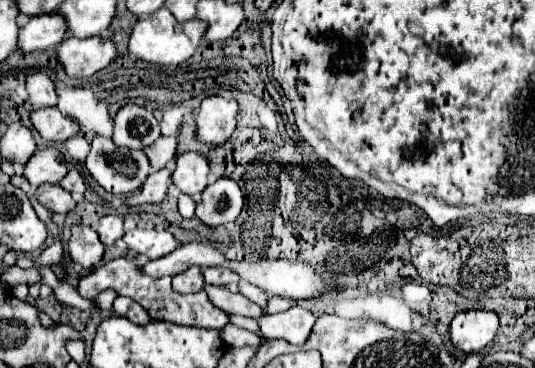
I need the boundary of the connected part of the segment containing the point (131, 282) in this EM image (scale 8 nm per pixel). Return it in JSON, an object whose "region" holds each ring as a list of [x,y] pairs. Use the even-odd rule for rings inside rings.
{"region":[[[117,258],[117,260],[111,260],[107,264],[99,264],[93,272],[83,276],[77,284],[77,292],[83,298],[89,298],[89,300],[95,294],[99,294],[101,290],[107,290],[107,288],[113,288],[121,296],[129,296],[135,302],[139,302],[153,320],[165,320],[165,322],[175,322],[175,324],[199,326],[199,328],[217,328],[217,330],[221,330],[223,326],[229,324],[229,316],[209,302],[205,290],[201,290],[197,294],[185,294],[185,296],[177,294],[171,288],[171,278],[169,276],[163,276],[163,278],[157,278],[157,280],[151,278],[151,276],[145,276],[145,274],[139,272],[135,262],[129,262],[125,258]]]}

